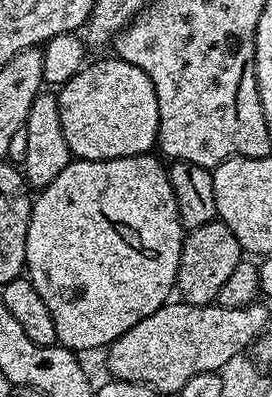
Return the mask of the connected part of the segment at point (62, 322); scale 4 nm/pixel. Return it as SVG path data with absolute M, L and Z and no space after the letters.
M157 155L129 156L128 158L112 158L111 160L79 160L71 159L50 185L41 189L33 197L30 206L30 221L26 235L25 275L36 286L40 298L44 298L44 306L48 306L48 314L52 314L52 323L56 325L56 341L61 347L70 349L75 354L90 352L93 348L105 349L112 341L119 340L136 322L156 314L163 304L171 299L178 283L178 267L184 229L180 222L180 214L176 206L176 194L172 194L172 182L167 165Z

